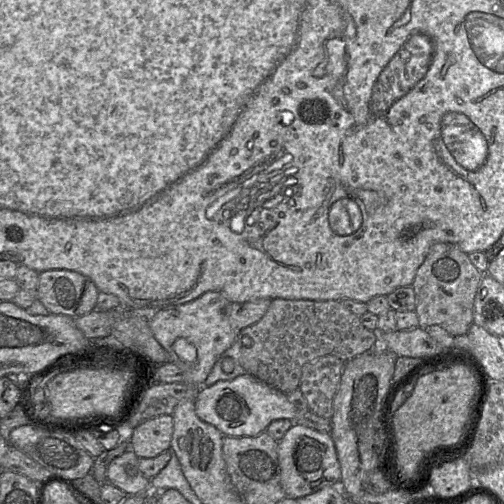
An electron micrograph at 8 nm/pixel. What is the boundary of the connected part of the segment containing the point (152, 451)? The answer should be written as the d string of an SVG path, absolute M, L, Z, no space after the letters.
M172 415L149 419L130 431L130 445L138 458L154 458L170 450L173 435Z

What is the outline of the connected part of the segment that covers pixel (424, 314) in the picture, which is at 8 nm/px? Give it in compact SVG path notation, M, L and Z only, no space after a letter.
M439 242L434 244L421 266L418 268L412 287L415 292L416 309L419 327L438 325L452 335L465 334L473 322L474 299L481 280L487 273L481 273L470 261L468 254L461 251L456 245Z

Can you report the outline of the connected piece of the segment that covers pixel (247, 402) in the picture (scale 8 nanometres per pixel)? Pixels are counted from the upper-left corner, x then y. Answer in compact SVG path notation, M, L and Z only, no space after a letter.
M245 373L233 380L204 386L195 401L195 412L204 422L215 426L224 436L254 437L266 431L271 422L297 419L297 408L285 393Z

